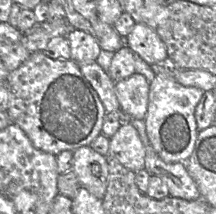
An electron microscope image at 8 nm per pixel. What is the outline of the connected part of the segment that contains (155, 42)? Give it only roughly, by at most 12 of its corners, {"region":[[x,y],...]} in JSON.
{"region":[[136,23],[124,42],[149,65],[169,62],[164,42]]}

